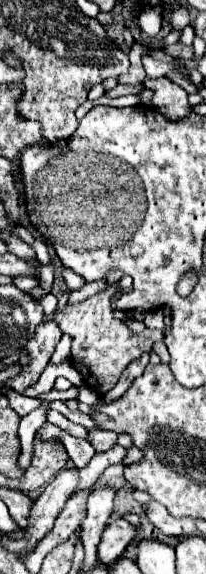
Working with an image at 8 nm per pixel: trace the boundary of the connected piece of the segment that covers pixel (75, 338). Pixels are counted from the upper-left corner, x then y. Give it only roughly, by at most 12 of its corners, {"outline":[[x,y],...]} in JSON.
{"outline":[[118,283],[54,315],[72,337],[72,367],[98,395],[162,331],[114,319]]}

